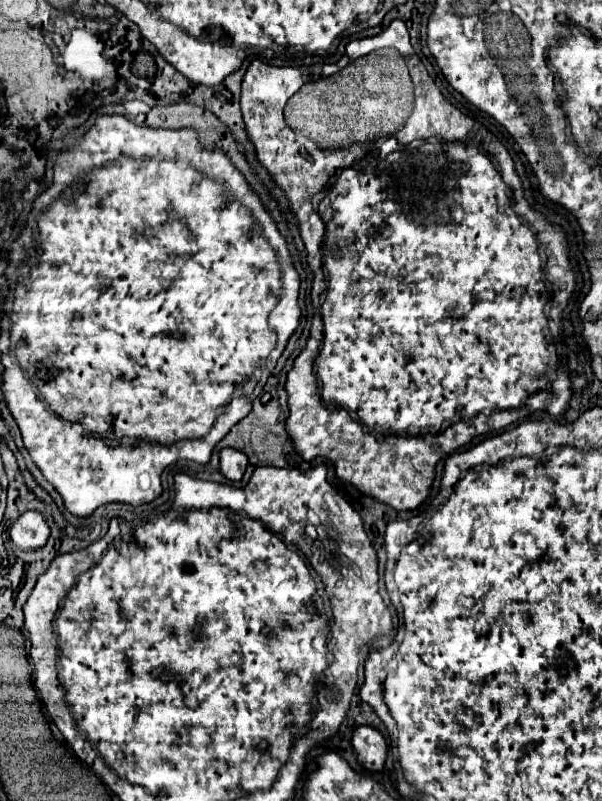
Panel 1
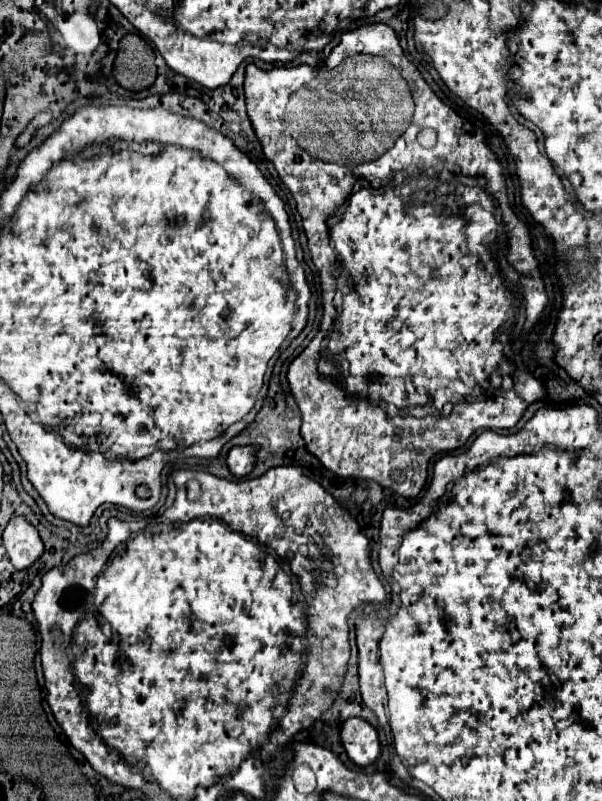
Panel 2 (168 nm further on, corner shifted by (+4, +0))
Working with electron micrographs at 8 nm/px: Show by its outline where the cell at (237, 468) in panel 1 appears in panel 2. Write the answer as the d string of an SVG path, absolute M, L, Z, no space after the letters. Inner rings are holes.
M245 445L245 447L233 447L227 453L227 467L235 477L245 477L255 463L255 447Z

